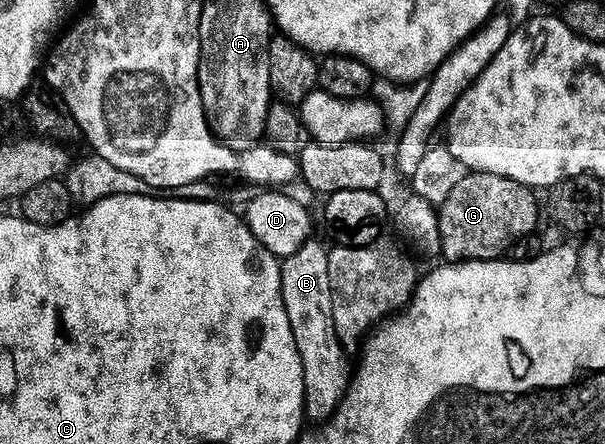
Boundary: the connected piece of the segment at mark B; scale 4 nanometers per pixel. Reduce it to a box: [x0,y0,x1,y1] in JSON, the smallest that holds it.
[281,237,351,420]

